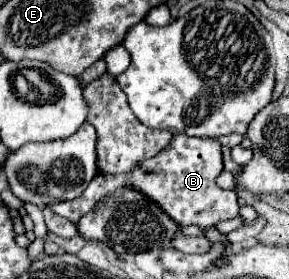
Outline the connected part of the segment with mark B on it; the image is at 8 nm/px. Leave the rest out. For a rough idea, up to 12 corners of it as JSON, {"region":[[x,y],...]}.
{"region":[[174,135],[128,175],[98,175],[52,209],[72,223],[138,189],[178,227],[238,215],[216,139]]}

